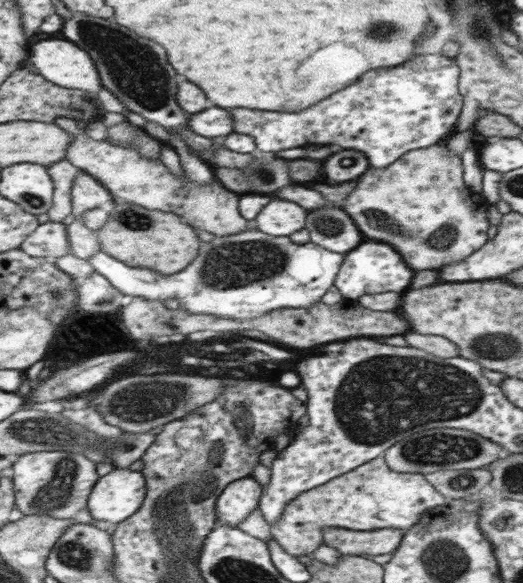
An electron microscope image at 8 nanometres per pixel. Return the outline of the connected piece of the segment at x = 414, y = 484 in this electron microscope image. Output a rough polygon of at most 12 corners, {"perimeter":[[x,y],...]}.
{"perimeter":[[377,457],[298,495],[272,539],[311,556],[323,528],[405,531],[445,500]]}

